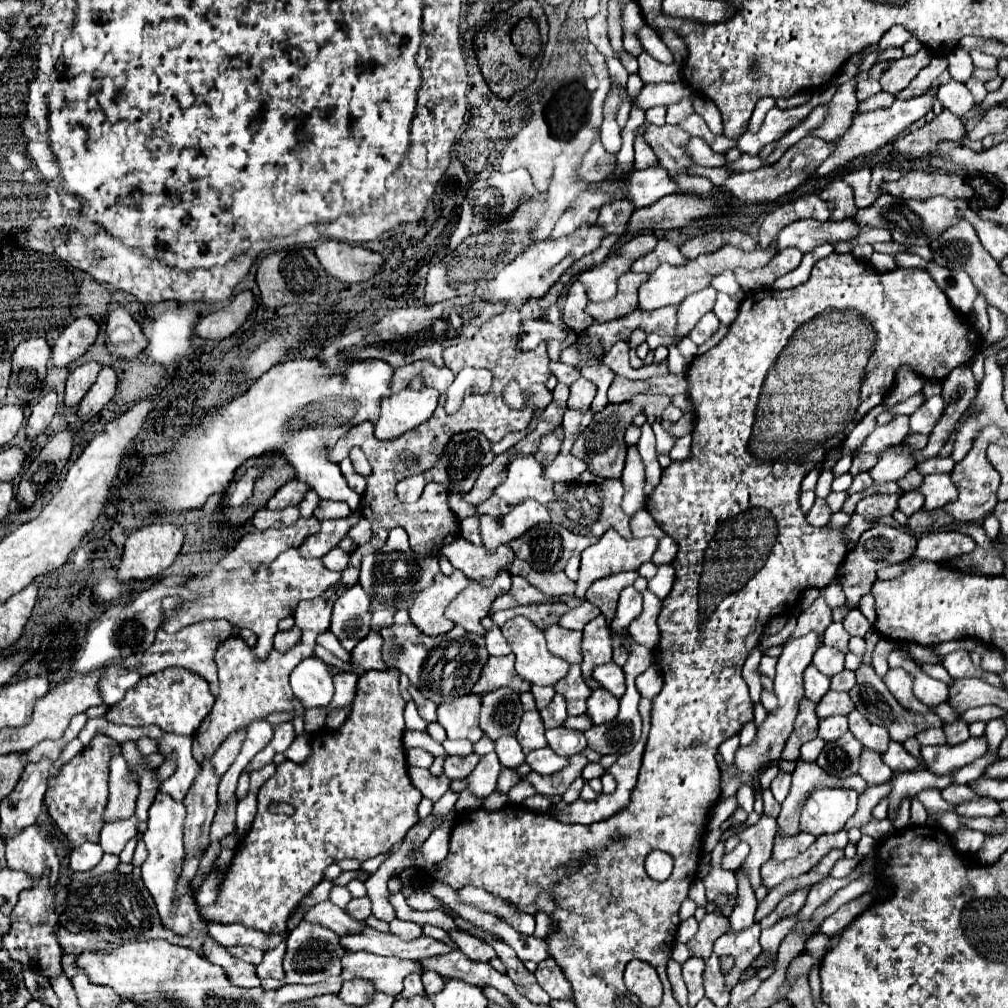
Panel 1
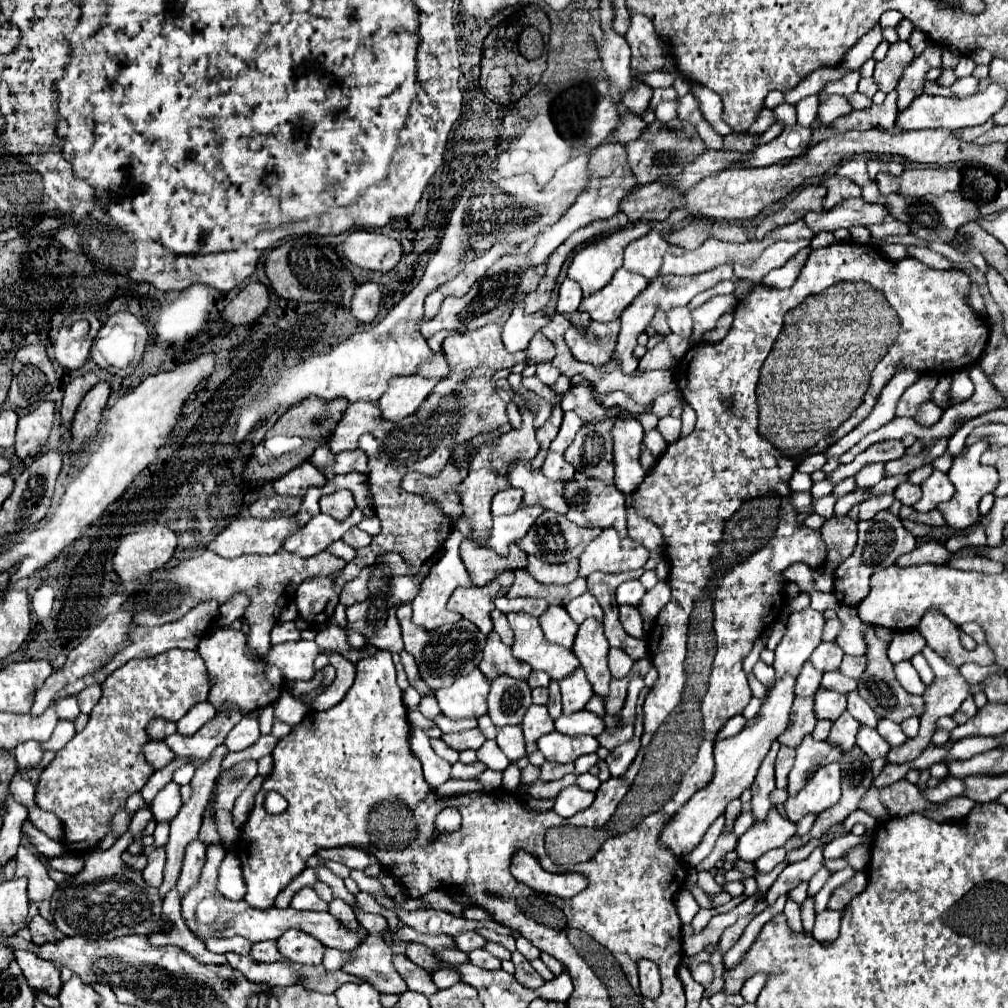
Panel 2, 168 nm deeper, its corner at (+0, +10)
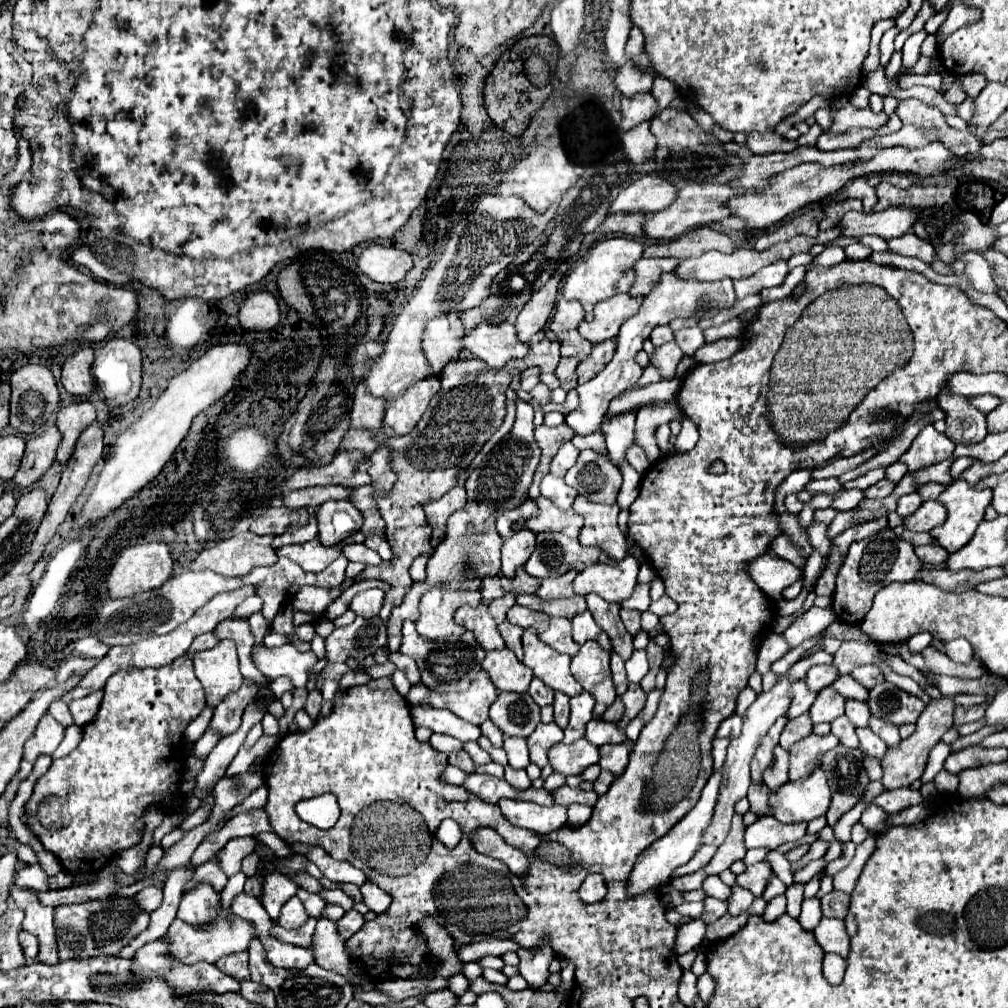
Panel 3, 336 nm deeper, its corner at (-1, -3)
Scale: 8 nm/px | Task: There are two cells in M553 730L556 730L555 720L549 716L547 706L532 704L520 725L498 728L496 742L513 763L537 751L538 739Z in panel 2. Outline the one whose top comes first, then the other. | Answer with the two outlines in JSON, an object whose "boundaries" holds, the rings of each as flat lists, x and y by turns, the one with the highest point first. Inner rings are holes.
{"boundaries":[[[532,704,528,711,526,711,520,726,524,733,526,751,528,753,537,751,538,739,541,736,556,730,555,720,549,716,547,706,544,705]],[[520,725,498,728,496,742,501,751,509,758,510,763,519,761,528,755,524,733]]]}

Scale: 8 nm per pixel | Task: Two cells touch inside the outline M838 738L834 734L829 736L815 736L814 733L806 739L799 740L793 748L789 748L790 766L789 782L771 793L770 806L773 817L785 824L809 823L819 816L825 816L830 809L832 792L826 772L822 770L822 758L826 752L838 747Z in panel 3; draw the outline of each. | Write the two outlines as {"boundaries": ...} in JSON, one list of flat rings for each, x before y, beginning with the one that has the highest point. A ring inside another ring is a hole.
{"boundaries":[[[812,733,806,739,799,740,793,748,789,748,789,781,799,781,810,776,821,767,826,752,838,747,838,743,838,738,831,733,829,736,815,736]],[[822,767,799,781,789,781,771,793,773,817,785,824,809,823,825,816,830,809,832,792]]]}

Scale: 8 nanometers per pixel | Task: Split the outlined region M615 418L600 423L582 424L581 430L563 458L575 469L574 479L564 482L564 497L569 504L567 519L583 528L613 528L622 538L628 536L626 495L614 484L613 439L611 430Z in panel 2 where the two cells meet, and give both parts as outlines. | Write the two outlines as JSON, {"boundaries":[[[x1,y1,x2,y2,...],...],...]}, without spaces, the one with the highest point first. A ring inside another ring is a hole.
{"boundaries":[[[607,418,600,423,582,424,573,443,563,452,563,458,573,465,575,472,585,473,586,477,605,484,614,484,611,435,614,421,615,418]],[[575,472,572,481,564,482,564,497,569,504,567,519,583,528,613,528,622,538,628,536,626,495,617,490,615,484,605,484,598,479,590,479,585,473]]]}

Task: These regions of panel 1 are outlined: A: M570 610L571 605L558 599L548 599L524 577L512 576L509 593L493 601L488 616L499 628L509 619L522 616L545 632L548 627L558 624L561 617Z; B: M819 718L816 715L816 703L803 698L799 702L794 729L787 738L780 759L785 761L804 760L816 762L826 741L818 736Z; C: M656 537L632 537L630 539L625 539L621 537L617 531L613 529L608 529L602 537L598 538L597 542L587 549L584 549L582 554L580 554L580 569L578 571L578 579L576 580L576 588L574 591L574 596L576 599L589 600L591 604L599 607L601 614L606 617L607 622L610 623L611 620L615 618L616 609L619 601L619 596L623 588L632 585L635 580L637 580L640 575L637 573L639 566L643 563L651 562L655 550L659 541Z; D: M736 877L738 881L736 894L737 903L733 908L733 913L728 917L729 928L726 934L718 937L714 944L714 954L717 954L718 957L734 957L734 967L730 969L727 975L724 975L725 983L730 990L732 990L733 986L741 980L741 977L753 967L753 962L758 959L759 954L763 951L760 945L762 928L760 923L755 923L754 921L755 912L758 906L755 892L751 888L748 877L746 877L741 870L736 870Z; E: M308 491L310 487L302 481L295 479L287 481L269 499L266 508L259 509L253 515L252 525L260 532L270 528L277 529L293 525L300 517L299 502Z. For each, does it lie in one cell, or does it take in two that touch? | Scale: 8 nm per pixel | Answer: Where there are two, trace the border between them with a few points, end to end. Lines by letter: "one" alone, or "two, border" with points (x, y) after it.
A: two, border (549, 599), (517, 604), (510, 608), (497, 610), (489, 615)
B: two, border (818, 736), (806, 741), (800, 747), (800, 759)
C: two, border (636, 571), (631, 569), (621, 570), (597, 579), (586, 590), (586, 599)
D: two, border (754, 923), (741, 930), (726, 934)
E: two, border (297, 506), (289, 505), (280, 509), (265, 508)

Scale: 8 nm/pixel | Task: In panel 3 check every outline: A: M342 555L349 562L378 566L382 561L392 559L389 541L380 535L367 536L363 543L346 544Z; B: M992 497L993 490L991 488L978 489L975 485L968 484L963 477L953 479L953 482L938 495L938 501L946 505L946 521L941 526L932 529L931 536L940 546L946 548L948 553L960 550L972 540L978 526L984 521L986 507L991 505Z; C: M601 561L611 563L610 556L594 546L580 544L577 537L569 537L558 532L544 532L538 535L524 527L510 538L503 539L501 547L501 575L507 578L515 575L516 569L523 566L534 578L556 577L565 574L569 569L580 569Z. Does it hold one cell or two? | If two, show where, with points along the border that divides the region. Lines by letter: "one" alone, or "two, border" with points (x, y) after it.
A: two, border (363, 544), (370, 547), (382, 560)
B: one
C: two, border (536, 534), (534, 549), (523, 565)

